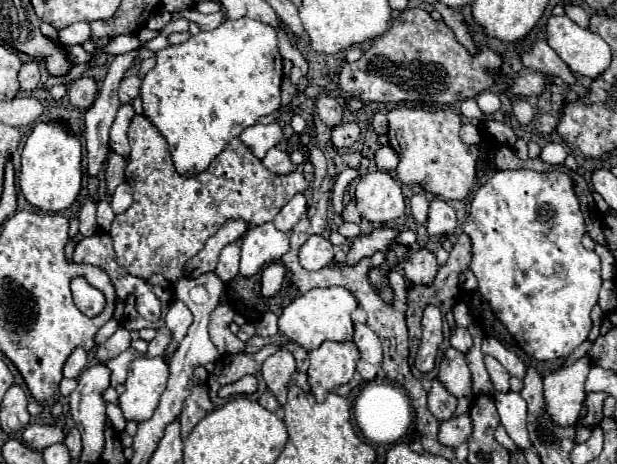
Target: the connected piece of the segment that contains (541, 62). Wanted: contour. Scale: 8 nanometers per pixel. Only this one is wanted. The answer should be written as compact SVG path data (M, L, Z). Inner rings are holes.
M538 40L534 42L534 46L526 52L522 52L522 64L530 70L538 70L542 74L552 74L552 76L560 76L564 78L564 82L572 84L576 82L576 78L572 76L570 68L560 60L560 56L546 44L546 40Z

